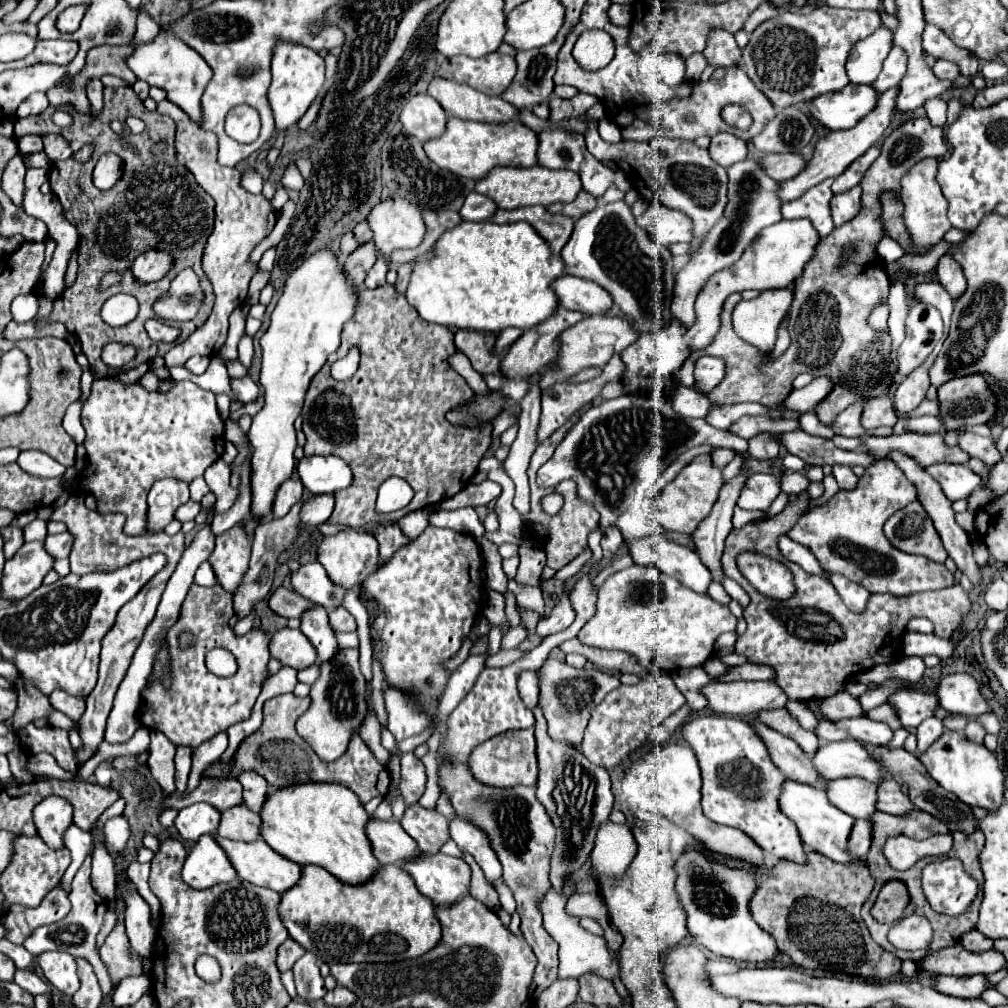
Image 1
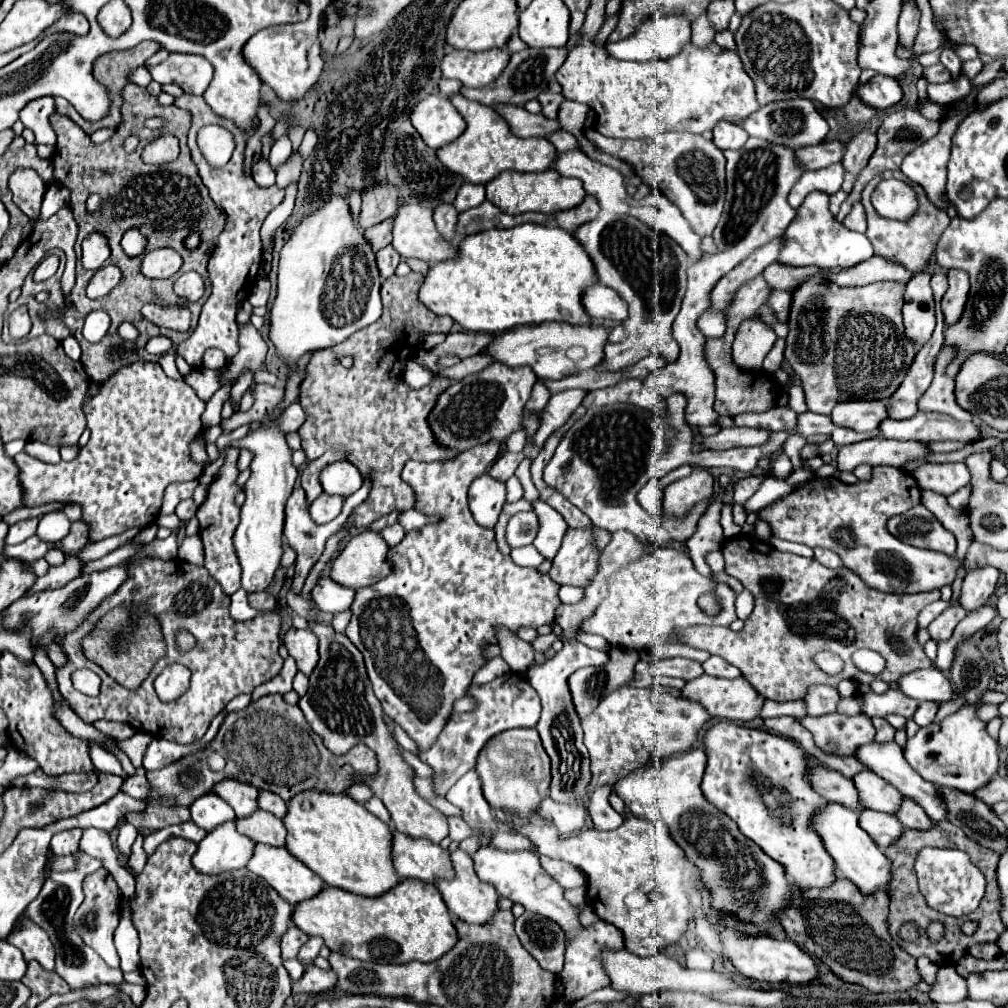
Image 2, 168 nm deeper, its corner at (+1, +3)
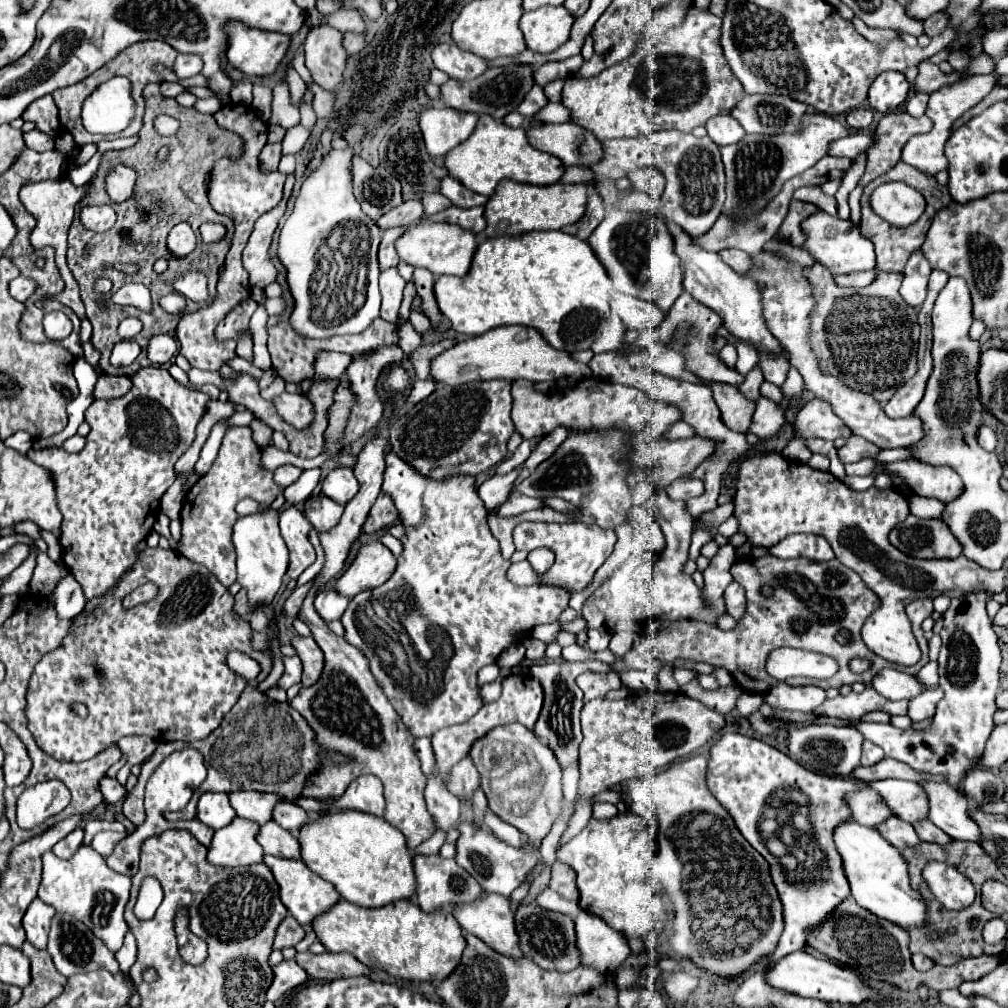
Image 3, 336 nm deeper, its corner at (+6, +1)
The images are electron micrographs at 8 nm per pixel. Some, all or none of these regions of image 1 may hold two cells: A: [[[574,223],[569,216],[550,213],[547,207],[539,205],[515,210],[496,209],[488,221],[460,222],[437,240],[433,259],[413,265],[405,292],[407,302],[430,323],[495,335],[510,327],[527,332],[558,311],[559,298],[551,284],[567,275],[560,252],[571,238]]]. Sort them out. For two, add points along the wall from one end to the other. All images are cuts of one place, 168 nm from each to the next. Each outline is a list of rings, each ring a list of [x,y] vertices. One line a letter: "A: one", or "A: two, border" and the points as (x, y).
A: two, border (488, 221), (500, 224), (526, 220), (547, 241), (551, 251), (559, 255)

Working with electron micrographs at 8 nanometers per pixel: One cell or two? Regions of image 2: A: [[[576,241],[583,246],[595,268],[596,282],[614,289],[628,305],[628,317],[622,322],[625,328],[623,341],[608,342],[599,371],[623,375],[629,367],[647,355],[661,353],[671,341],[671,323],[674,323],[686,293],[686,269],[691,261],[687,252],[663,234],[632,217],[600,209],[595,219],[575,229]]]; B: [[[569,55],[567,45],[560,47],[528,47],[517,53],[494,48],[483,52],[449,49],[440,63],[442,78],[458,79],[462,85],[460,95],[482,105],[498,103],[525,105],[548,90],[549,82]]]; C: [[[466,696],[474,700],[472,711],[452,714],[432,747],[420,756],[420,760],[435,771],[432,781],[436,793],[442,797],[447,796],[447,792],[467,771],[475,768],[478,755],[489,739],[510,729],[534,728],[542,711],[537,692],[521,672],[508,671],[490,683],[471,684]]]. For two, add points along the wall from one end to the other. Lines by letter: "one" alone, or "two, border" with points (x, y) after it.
A: one
B: two, border (511, 54), (509, 62), (492, 82), (480, 87), (463, 86)
C: one

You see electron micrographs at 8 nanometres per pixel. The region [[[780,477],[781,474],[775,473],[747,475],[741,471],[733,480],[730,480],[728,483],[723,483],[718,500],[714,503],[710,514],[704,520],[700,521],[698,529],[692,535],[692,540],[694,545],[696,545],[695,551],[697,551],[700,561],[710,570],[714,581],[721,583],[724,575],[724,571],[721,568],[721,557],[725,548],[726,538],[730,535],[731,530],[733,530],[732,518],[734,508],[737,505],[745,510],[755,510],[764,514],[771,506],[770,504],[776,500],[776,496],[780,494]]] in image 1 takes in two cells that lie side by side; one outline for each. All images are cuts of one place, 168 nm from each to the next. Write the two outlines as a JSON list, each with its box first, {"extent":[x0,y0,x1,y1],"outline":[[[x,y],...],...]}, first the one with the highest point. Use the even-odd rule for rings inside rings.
[{"extent":[692,471,747,583],"outline":[[[741,471],[733,480],[723,483],[718,500],[714,503],[710,514],[700,521],[698,529],[692,535],[692,540],[696,545],[695,551],[697,551],[700,561],[708,567],[713,580],[718,583],[721,583],[724,575],[721,568],[721,557],[726,538],[733,530],[733,510],[737,505],[746,478],[747,474]]]},{"extent":[737,473,781,513],"outline":[[[755,473],[747,475],[746,482],[742,487],[737,506],[745,510],[755,510],[765,513],[776,500],[781,491],[781,474]]]}]

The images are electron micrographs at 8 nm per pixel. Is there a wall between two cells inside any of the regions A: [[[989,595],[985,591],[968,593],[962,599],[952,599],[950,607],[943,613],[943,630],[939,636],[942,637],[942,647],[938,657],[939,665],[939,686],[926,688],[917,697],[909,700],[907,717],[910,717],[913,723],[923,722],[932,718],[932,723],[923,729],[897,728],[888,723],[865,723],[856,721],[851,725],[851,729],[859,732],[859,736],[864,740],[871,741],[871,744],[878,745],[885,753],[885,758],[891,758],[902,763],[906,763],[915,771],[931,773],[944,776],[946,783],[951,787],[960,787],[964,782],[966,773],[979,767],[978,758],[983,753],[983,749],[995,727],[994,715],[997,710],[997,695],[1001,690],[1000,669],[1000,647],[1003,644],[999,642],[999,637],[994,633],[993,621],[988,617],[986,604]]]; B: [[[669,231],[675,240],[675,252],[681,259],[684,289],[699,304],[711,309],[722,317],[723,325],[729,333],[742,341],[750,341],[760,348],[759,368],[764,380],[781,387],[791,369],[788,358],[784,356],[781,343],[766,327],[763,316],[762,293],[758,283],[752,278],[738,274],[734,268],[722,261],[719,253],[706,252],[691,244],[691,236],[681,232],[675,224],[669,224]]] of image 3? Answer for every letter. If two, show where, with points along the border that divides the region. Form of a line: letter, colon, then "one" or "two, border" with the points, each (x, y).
A: two, border (939, 686), (942, 695), (932, 718)
B: one

